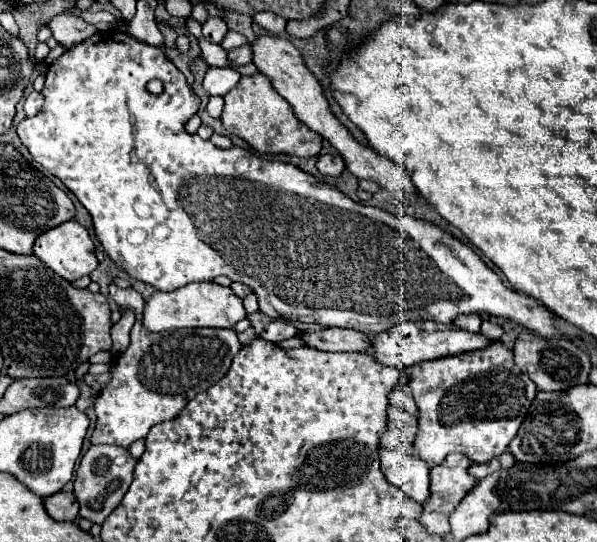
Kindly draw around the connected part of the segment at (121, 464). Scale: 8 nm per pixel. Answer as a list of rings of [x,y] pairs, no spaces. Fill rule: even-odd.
[[[92,445],[90,449],[84,453],[80,467],[76,471],[74,495],[80,503],[80,517],[102,525],[106,521],[106,517],[118,507],[118,503],[126,495],[126,491],[134,479],[136,459],[130,455],[128,449],[122,449],[116,445]],[[88,509],[94,509],[94,513],[88,513]],[[96,509],[104,509],[104,511],[96,511]]]

